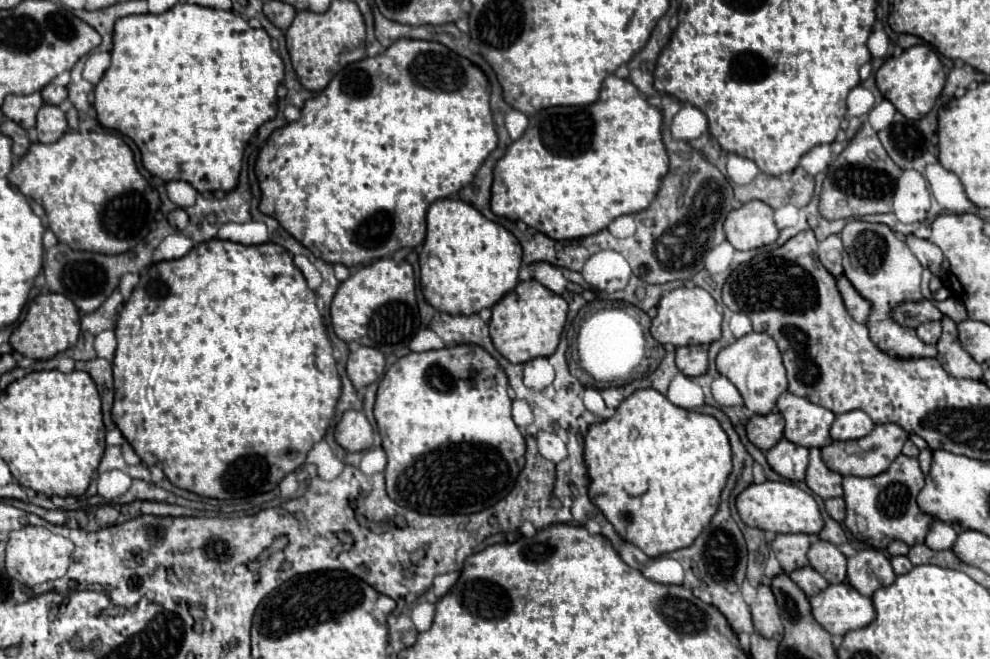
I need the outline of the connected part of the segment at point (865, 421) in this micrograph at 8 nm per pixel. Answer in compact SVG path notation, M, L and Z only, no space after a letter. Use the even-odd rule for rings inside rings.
M847 411L835 417L831 425L831 437L839 441L849 441L849 439L861 439L867 433L871 433L873 421L867 417L863 411Z

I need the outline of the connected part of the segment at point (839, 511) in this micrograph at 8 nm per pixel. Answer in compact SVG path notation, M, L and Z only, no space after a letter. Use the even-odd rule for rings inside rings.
M841 497L827 499L827 501L825 501L825 511L827 511L829 517L833 517L837 523L843 523L843 519L845 519L845 501L843 501Z

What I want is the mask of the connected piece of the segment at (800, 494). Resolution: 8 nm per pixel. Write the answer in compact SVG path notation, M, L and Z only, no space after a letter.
M763 481L763 483L751 483L747 489L743 489L737 499L735 507L739 511L739 517L745 525L757 527L771 533L807 533L817 535L823 527L823 519L819 513L819 507L815 499L799 489L795 483L789 481Z

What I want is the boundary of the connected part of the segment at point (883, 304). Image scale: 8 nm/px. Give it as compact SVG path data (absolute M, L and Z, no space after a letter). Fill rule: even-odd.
M849 221L841 231L843 247L845 247L845 277L853 283L853 287L873 303L875 315L879 319L889 321L889 311L903 301L919 301L921 299L921 273L923 267L911 249L895 237L895 233L887 225L865 223L865 221Z

